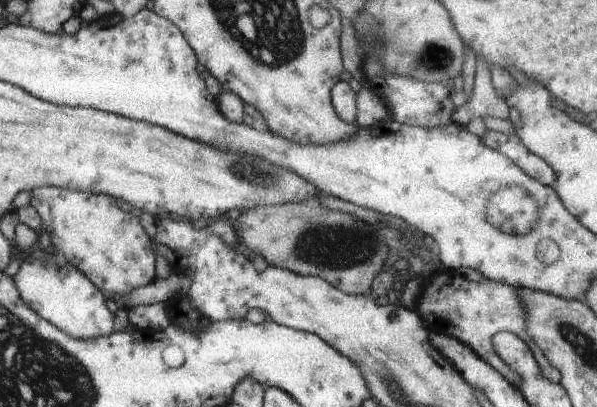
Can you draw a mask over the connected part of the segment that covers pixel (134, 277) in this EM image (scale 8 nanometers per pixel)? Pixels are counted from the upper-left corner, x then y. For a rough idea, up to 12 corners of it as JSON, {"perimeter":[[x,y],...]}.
{"perimeter":[[54,186],[29,204],[98,289],[155,281],[151,239],[112,197]]}

